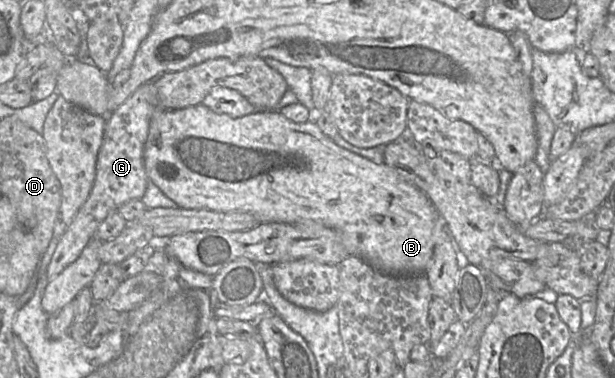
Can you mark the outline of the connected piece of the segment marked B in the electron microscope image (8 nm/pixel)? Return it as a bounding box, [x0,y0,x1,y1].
[144,104,443,275]

